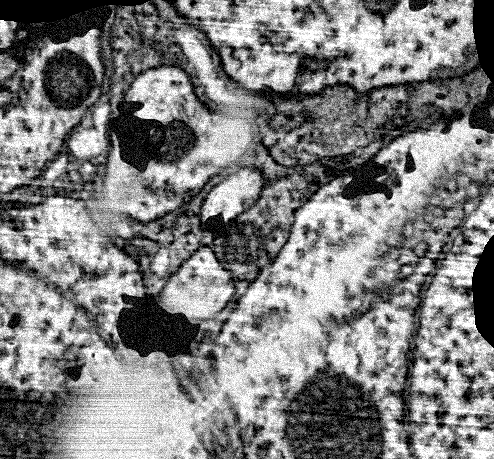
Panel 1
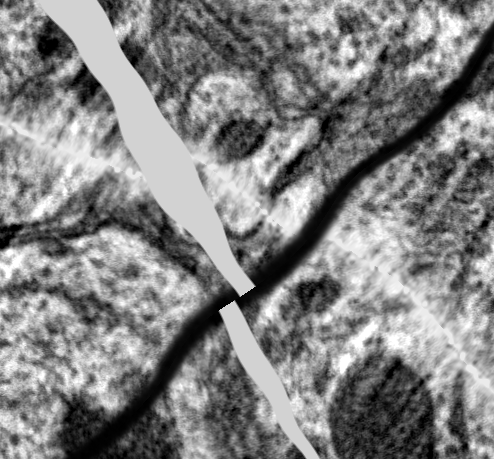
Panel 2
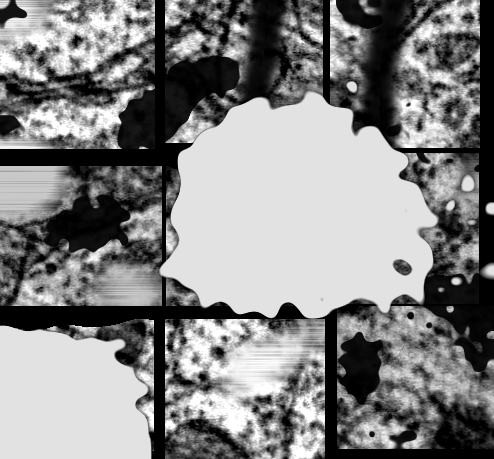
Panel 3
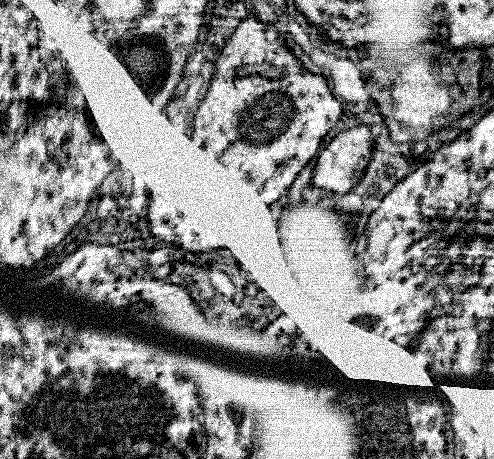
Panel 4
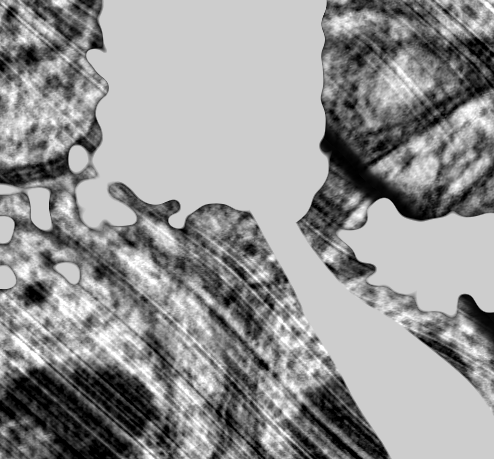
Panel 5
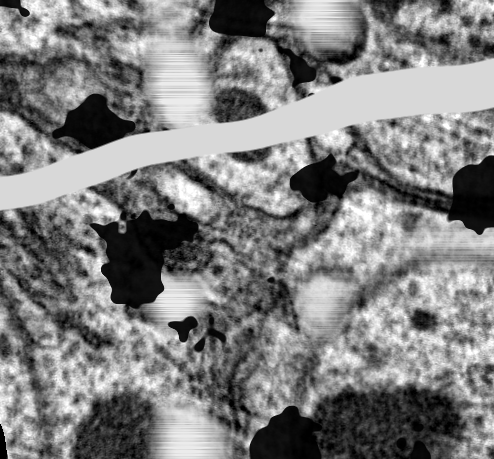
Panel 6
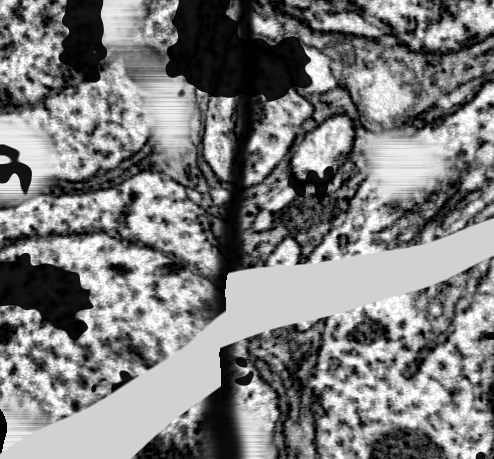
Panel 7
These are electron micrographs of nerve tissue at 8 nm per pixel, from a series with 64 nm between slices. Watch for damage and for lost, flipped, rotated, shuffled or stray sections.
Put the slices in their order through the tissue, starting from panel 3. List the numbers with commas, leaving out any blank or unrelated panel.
3, 2, 1, 6, 5, 4, 7

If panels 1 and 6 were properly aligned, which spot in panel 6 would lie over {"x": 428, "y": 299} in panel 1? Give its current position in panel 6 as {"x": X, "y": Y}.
{"x": 19, "y": 327}

